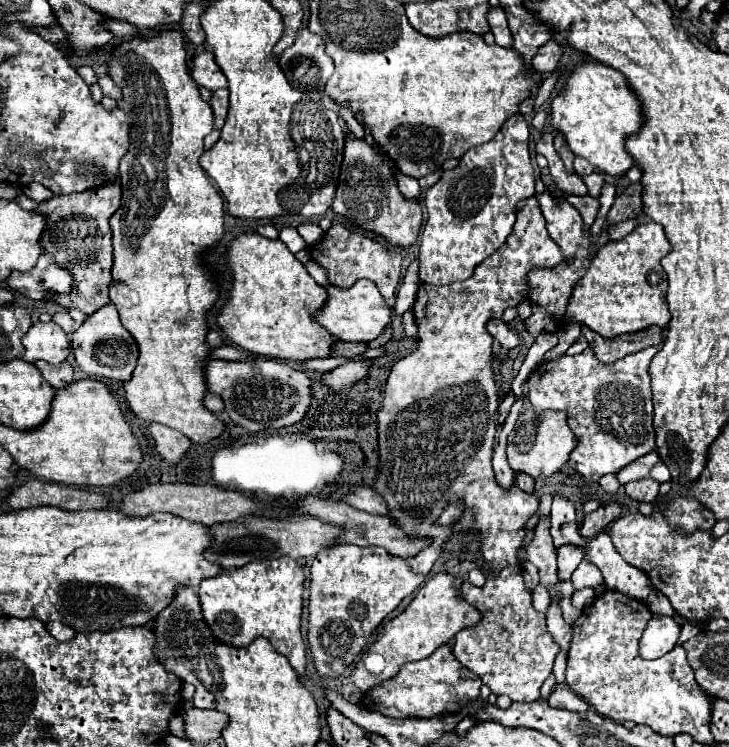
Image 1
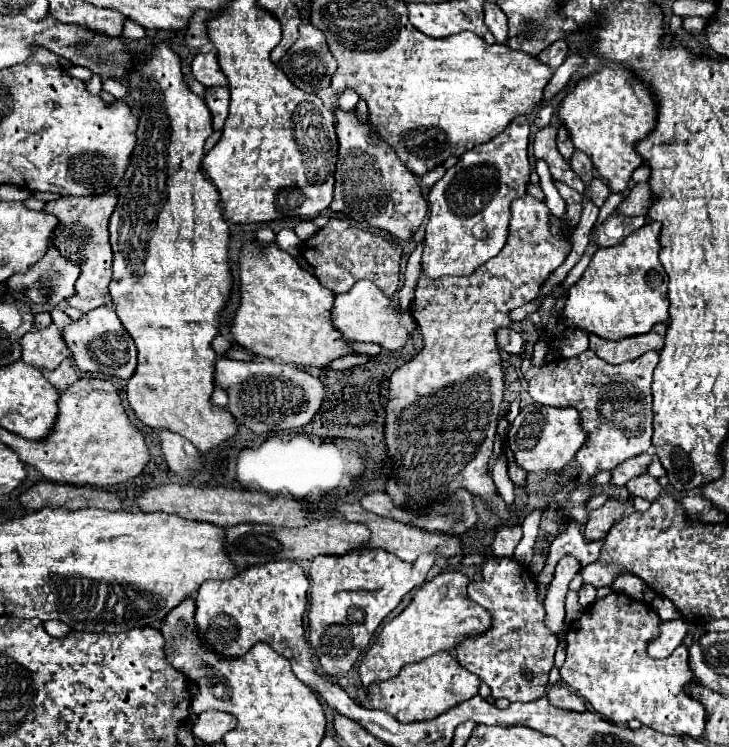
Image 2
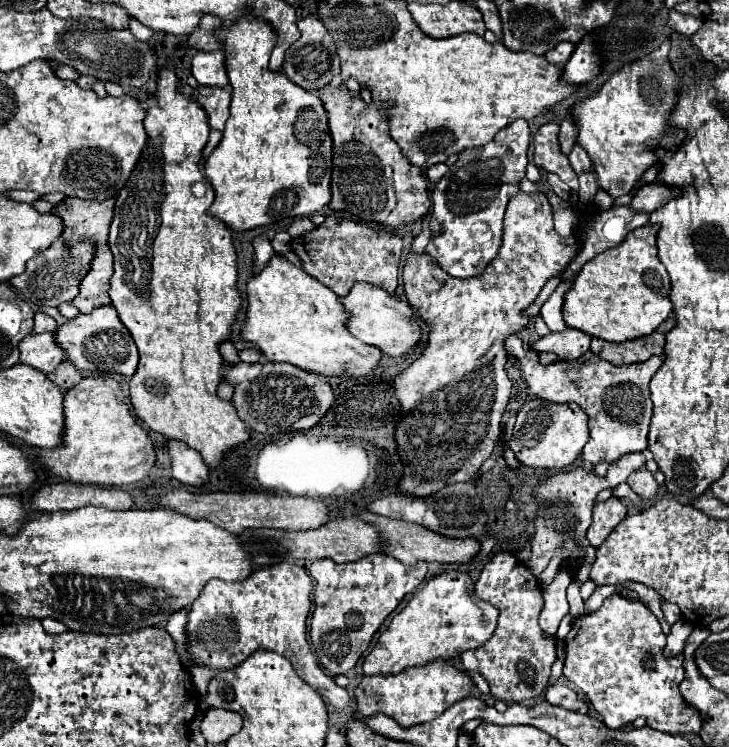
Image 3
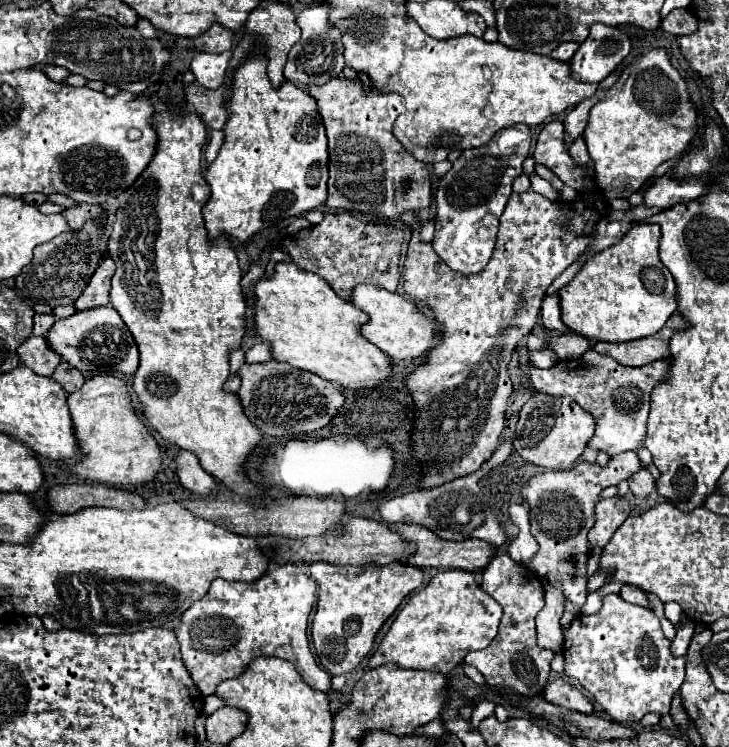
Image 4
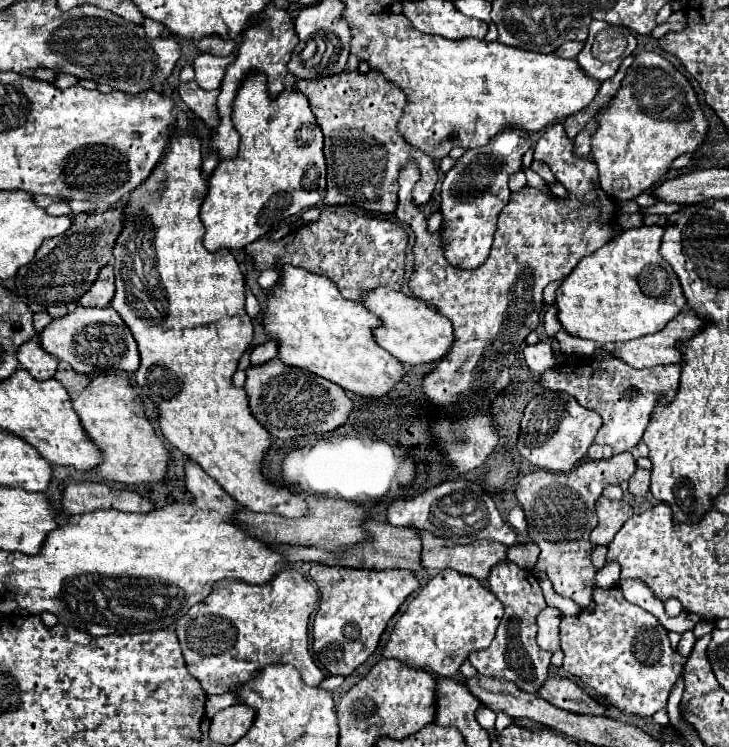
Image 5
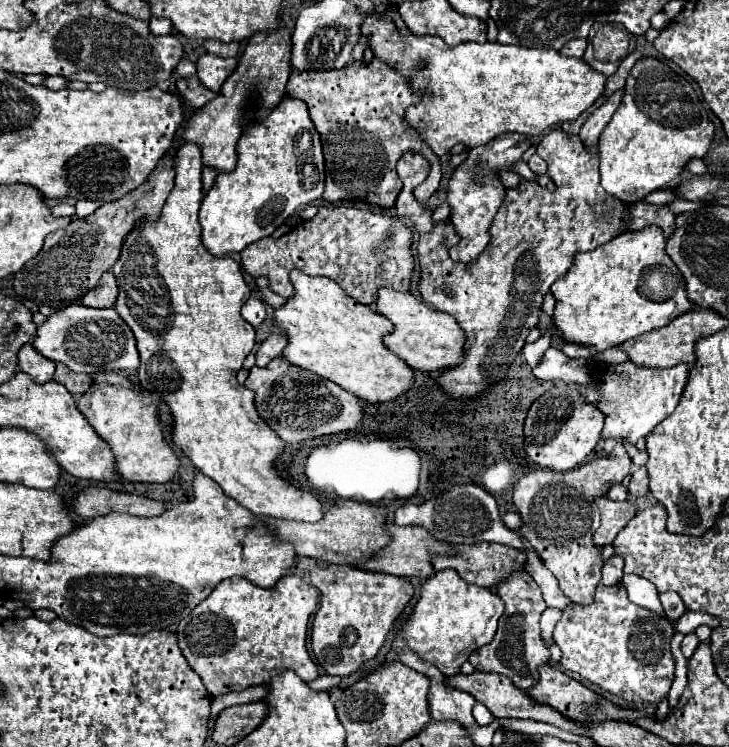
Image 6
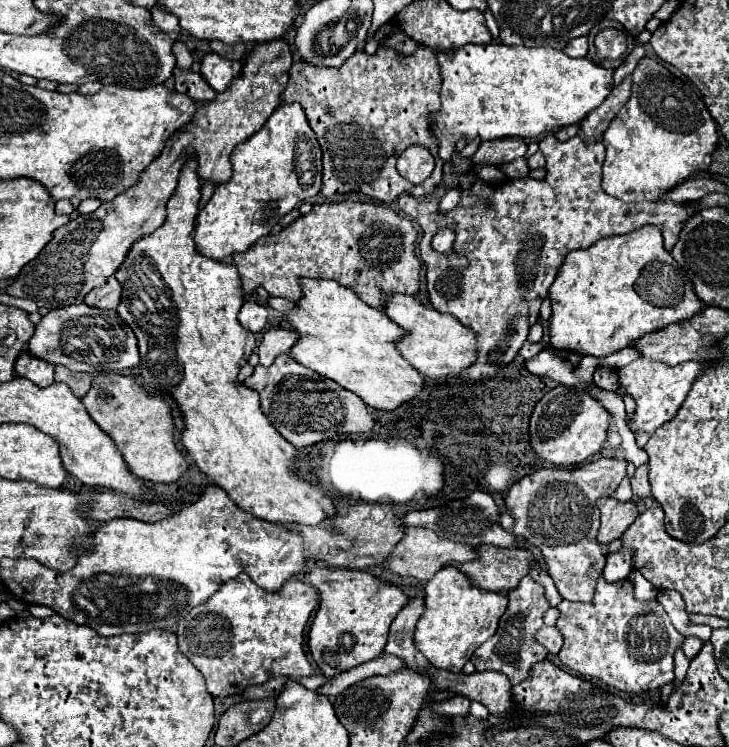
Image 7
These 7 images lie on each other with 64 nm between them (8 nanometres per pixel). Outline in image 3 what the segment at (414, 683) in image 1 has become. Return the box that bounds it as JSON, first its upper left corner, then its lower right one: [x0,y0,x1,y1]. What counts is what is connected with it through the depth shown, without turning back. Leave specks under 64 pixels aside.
[356,658,474,728]

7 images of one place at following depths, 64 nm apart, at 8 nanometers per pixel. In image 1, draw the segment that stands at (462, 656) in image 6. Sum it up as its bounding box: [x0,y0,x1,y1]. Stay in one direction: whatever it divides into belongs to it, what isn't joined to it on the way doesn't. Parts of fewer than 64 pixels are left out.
[346,574,480,692]

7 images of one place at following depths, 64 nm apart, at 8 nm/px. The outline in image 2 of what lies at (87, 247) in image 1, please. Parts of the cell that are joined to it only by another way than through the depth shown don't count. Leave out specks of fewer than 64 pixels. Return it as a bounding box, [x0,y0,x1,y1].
[44,190,118,314]

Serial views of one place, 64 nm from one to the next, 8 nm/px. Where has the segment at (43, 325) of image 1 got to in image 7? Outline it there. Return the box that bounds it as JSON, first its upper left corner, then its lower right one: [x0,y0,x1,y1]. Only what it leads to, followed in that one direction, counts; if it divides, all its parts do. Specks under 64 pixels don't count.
[16,352,54,386]

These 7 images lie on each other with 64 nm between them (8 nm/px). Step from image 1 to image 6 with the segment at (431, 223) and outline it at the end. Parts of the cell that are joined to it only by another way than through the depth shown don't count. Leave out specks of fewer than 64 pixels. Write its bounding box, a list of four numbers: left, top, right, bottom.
[446,134,530,264]

